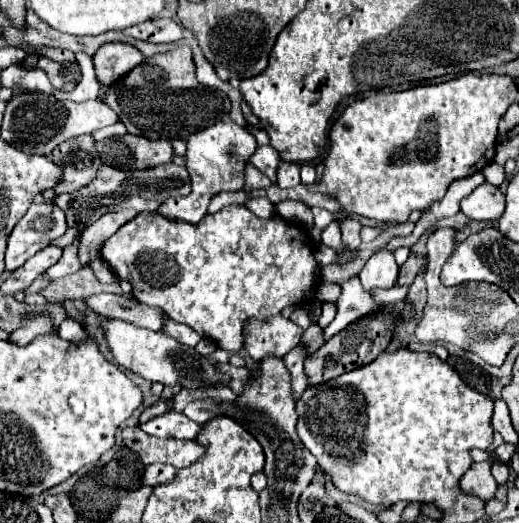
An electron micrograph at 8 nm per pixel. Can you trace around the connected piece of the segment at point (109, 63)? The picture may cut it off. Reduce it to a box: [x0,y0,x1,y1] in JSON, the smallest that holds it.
[94,44,144,88]

